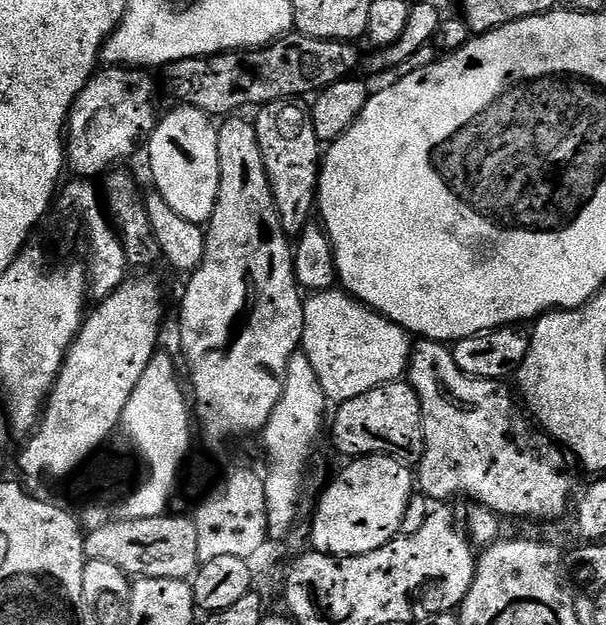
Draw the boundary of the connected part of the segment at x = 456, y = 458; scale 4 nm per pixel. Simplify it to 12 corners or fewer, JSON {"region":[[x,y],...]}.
{"region":[[420,338],[417,487],[500,517],[559,519],[563,448],[506,382]]}

